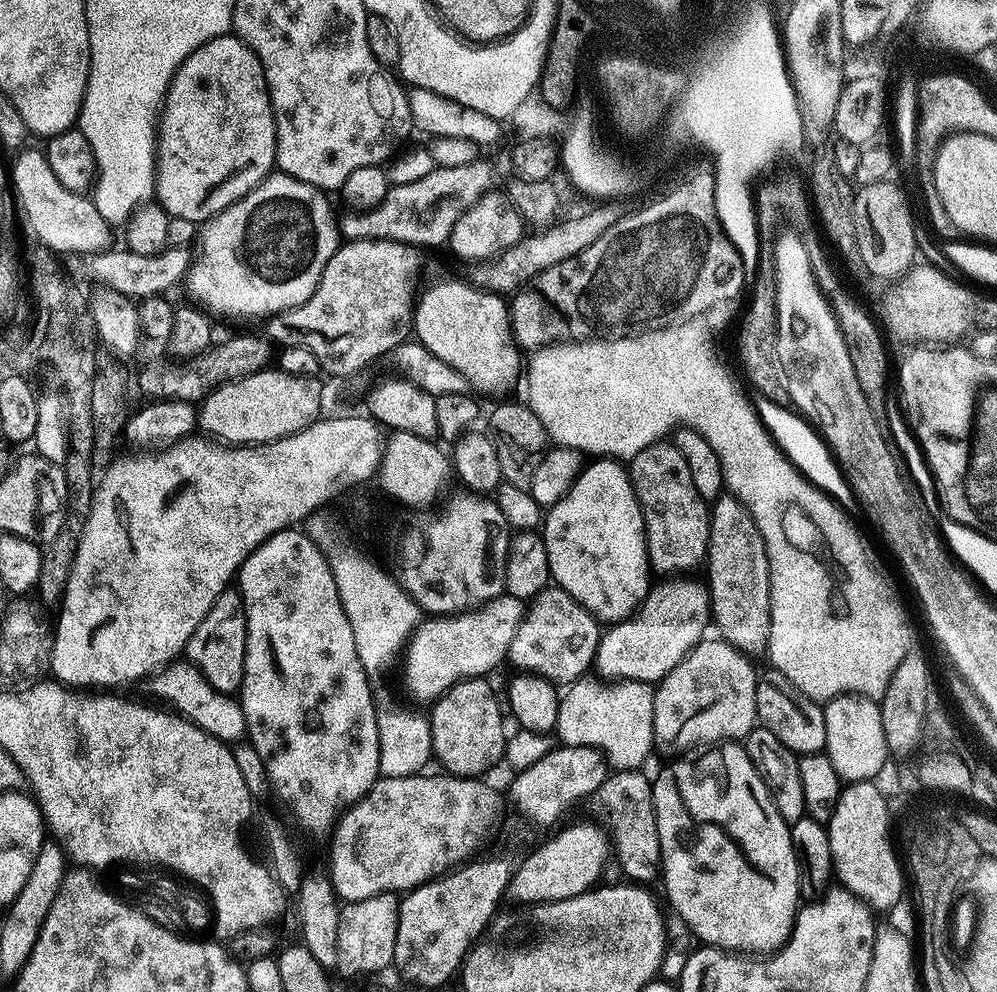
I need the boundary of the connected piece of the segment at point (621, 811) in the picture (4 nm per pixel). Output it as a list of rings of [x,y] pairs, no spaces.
[[[613,771],[602,786],[598,786],[594,797],[596,808],[600,811],[599,823],[606,829],[614,845],[614,856],[620,859],[620,868],[632,882],[648,882],[661,875],[660,843],[656,811],[652,801],[652,780],[643,776],[644,772]]]

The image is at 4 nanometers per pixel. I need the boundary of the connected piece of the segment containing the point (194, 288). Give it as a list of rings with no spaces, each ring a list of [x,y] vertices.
[[[269,174],[258,187],[247,192],[241,200],[234,202],[226,210],[219,212],[217,216],[213,216],[199,229],[200,253],[197,256],[195,253],[186,277],[186,285],[188,284],[193,298],[197,300],[193,301],[212,314],[217,312],[220,316],[261,316],[261,318],[275,316],[277,312],[287,312],[288,309],[297,308],[299,304],[306,302],[306,298],[310,298],[310,294],[314,294],[314,290],[322,278],[322,270],[326,270],[326,262],[330,262],[330,258],[338,247],[338,224],[334,216],[332,220],[332,210],[324,196],[327,195],[321,189],[310,186],[293,176]]]

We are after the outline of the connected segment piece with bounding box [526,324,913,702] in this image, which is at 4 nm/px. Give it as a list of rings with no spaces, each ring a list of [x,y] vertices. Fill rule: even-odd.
[[[684,324],[681,328],[671,328],[668,330],[667,328],[663,328],[662,330],[654,330],[653,332],[643,332],[640,336],[627,336],[626,338],[622,338],[621,340],[605,340],[603,338],[597,338],[594,340],[582,340],[579,342],[565,342],[563,344],[551,344],[546,348],[538,348],[535,349],[531,353],[532,361],[527,361],[526,364],[526,372],[528,368],[528,397],[526,397],[526,403],[529,408],[531,408],[532,413],[538,418],[538,422],[542,422],[542,426],[546,430],[546,434],[548,435],[549,441],[553,445],[559,446],[561,448],[572,448],[574,451],[587,454],[589,452],[589,457],[592,458],[615,458],[621,462],[631,461],[633,456],[638,455],[642,450],[646,450],[646,446],[650,446],[651,444],[663,441],[665,439],[664,436],[664,424],[672,424],[671,426],[685,426],[687,428],[693,428],[695,432],[698,434],[702,434],[702,438],[706,438],[706,442],[710,442],[710,447],[713,448],[714,454],[718,454],[718,462],[722,466],[722,474],[724,475],[724,487],[727,489],[731,495],[735,496],[737,500],[741,500],[744,505],[747,506],[748,512],[754,518],[754,522],[758,526],[758,530],[762,534],[762,538],[764,539],[764,545],[766,546],[766,554],[768,555],[768,569],[770,570],[770,630],[768,631],[768,647],[766,649],[766,657],[768,656],[768,660],[773,669],[775,671],[781,672],[782,674],[786,674],[786,678],[790,678],[790,682],[794,682],[794,686],[798,686],[798,690],[802,690],[802,694],[806,694],[810,697],[811,700],[817,702],[827,702],[835,698],[835,696],[846,696],[849,694],[855,694],[857,696],[864,696],[868,700],[879,701],[886,694],[886,686],[890,686],[890,678],[894,678],[894,670],[898,670],[898,662],[902,662],[902,658],[906,658],[906,654],[913,647],[912,644],[912,628],[908,625],[908,616],[904,613],[904,608],[902,605],[896,601],[896,596],[892,593],[892,588],[887,584],[886,581],[883,580],[882,577],[879,576],[878,573],[872,569],[872,564],[868,561],[868,552],[864,549],[864,540],[862,537],[856,533],[856,528],[854,525],[848,521],[850,518],[849,513],[844,511],[843,508],[836,503],[835,500],[832,499],[827,493],[820,491],[819,488],[816,488],[815,485],[811,483],[788,460],[787,456],[785,456],[781,450],[779,445],[775,443],[771,434],[764,428],[763,422],[757,416],[757,412],[753,407],[753,401],[749,399],[747,396],[744,397],[742,393],[740,393],[740,388],[738,385],[732,381],[732,376],[727,372],[726,369],[723,368],[724,364],[722,363],[721,357],[718,356],[715,360],[712,360],[712,353],[708,352],[708,336],[704,336],[704,328],[700,328],[700,324]]]

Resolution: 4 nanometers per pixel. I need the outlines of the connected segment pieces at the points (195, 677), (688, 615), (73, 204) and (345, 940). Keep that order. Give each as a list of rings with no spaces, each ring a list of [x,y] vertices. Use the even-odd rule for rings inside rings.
[[[174,662],[163,671],[151,677],[152,692],[162,699],[168,700],[167,707],[171,711],[189,720],[194,726],[198,726],[218,740],[225,742],[240,742],[245,739],[248,727],[246,718],[240,709],[239,699],[231,695],[214,690],[210,682],[194,664],[187,662]]]
[[[668,578],[651,589],[640,607],[626,620],[618,620],[601,635],[600,645],[594,661],[595,671],[600,671],[605,681],[636,681],[655,685],[663,680],[682,658],[688,656],[688,651],[701,640],[705,639],[707,628],[710,628],[710,601],[708,589],[703,583],[692,578]]]
[[[28,146],[17,156],[20,157],[10,164],[10,187],[15,197],[18,224],[21,229],[24,227],[25,234],[53,254],[105,251],[109,247],[109,229],[91,199],[87,195],[66,190],[66,186],[54,178],[54,170],[50,170],[47,155],[41,149],[39,152]]]
[[[391,892],[353,900],[341,907],[338,918],[338,972],[344,976],[368,976],[371,972],[393,967],[397,907],[397,897]]]

